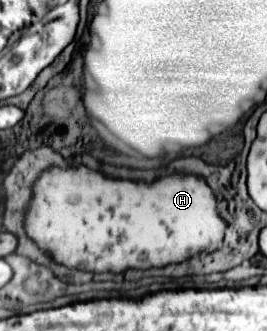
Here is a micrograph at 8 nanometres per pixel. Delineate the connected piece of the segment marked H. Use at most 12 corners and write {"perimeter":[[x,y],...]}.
{"perimeter":[[44,172],[26,232],[58,264],[122,272],[224,238],[198,176]]}

